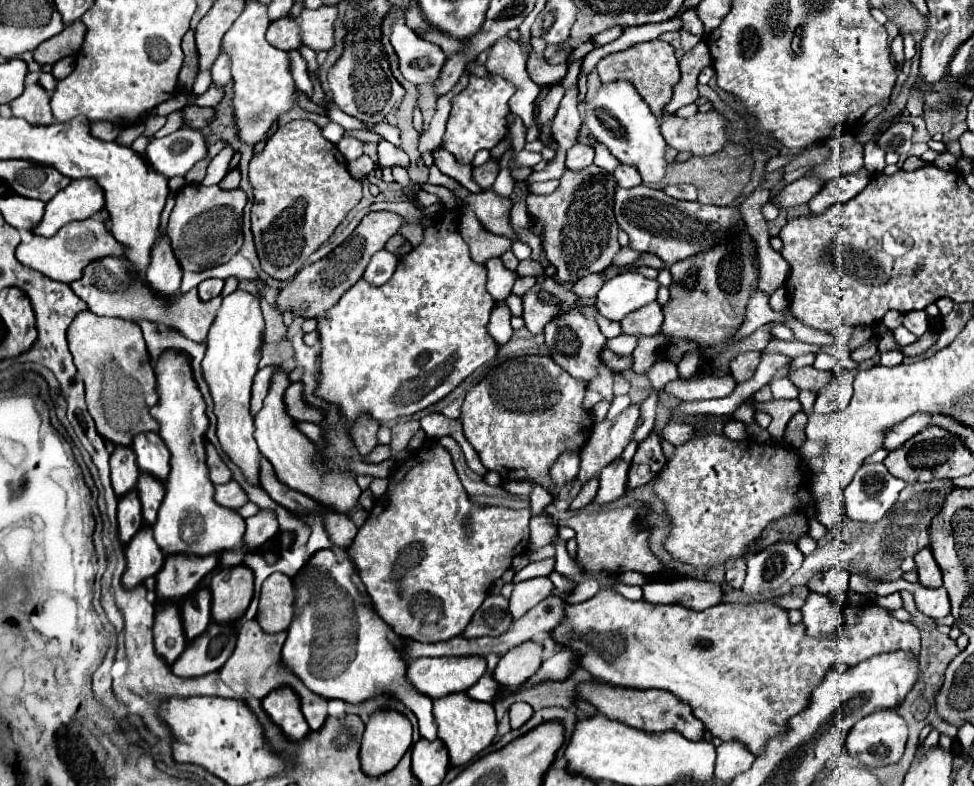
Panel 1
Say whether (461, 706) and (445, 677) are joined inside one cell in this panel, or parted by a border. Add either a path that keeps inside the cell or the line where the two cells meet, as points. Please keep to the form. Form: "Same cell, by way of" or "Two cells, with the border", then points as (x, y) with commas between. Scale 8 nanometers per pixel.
Two cells, with the border (433, 701), (437, 701), (438, 698), (449, 697), (449, 695), (458, 692), (465, 693)

